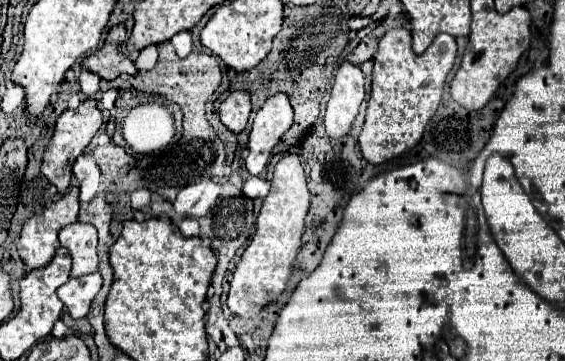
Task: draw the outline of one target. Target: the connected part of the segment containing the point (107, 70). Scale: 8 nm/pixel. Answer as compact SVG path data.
M115 25L109 31L103 47L83 59L83 63L81 63L83 69L87 69L87 71L91 71L107 81L111 81L123 73L137 75L135 63L127 55L123 55L123 51L121 51L121 43L125 41L125 37L127 37L125 27Z

